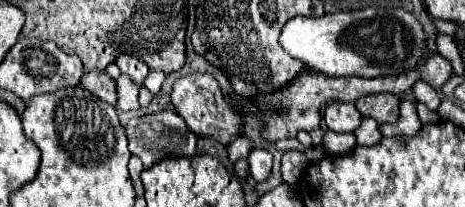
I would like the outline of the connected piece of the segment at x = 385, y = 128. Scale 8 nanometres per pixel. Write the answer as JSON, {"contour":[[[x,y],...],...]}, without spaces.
{"contour":[[[405,100],[400,102],[401,119],[395,125],[379,125],[379,131],[383,137],[391,137],[391,135],[407,135],[413,136],[419,131],[421,121],[417,114],[415,102]]]}

